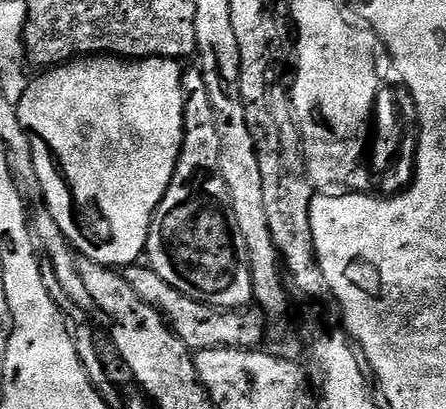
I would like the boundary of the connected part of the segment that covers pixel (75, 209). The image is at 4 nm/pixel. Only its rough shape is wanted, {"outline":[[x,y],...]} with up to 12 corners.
{"outline":[[168,57],[49,67],[17,106],[59,231],[142,260],[185,142]]}

